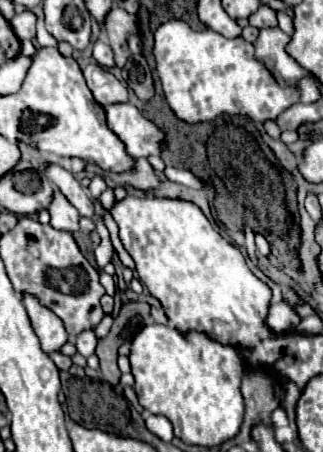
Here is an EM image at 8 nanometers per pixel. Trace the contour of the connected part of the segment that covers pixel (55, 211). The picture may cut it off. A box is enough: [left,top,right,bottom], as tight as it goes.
[50,189,78,231]

